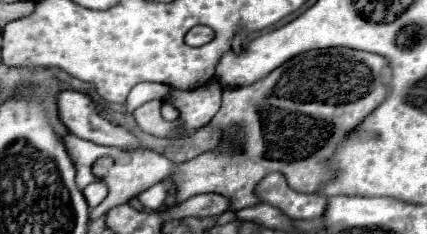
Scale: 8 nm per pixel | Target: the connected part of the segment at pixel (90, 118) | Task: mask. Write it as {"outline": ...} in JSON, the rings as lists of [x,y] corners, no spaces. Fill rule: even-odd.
{"outline":[[[64,90],[58,96],[58,106],[60,106],[62,122],[78,138],[104,146],[130,148],[130,150],[144,148],[142,142],[124,126],[114,126],[108,120],[104,120],[96,110],[94,100],[84,92]]]}

